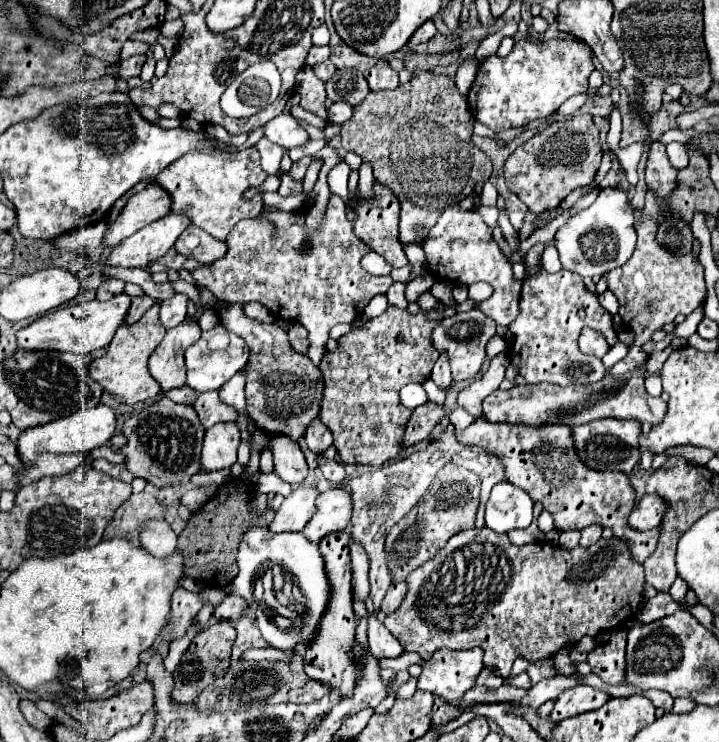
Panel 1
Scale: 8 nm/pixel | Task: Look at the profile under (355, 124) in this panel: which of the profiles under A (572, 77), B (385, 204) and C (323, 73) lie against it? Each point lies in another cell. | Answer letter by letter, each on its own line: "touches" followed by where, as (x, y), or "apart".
A: touches (468, 108)
B: touches (398, 210)
C: apart

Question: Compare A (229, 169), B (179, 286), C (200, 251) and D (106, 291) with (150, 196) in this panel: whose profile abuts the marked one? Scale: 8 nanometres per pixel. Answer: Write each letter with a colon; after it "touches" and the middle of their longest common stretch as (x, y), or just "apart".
A: touches (169, 194)
B: apart
C: apart
D: apart

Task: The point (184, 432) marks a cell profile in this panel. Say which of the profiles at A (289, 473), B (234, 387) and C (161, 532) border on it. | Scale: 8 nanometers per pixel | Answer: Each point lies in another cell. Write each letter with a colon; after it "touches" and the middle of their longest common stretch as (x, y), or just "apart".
A: apart
B: apart
C: apart

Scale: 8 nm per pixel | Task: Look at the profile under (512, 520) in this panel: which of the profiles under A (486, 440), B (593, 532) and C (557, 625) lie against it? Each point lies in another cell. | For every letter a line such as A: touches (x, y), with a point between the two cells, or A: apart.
A: touches (523, 489)
B: apart
C: touches (495, 530)

